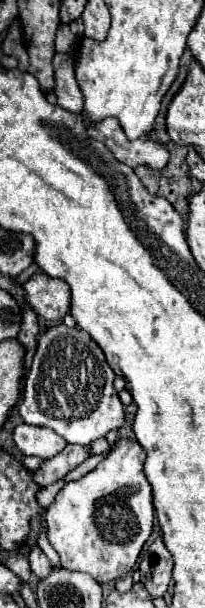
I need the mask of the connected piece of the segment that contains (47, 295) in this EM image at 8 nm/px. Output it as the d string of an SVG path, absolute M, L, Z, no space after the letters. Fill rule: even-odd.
M36 272L22 288L26 304L44 320L62 320L70 310L70 288L62 280L52 280Z

